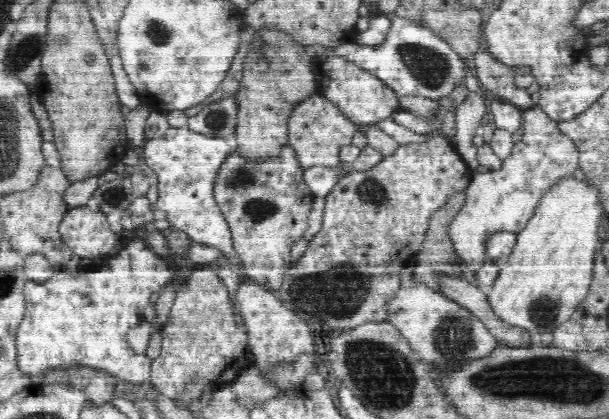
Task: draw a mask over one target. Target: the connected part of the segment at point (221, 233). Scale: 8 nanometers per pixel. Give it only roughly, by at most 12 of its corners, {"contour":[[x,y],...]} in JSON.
{"contour":[[169,127],[143,145],[172,229],[229,257],[232,294],[246,277],[212,193],[230,151],[221,137]]}

